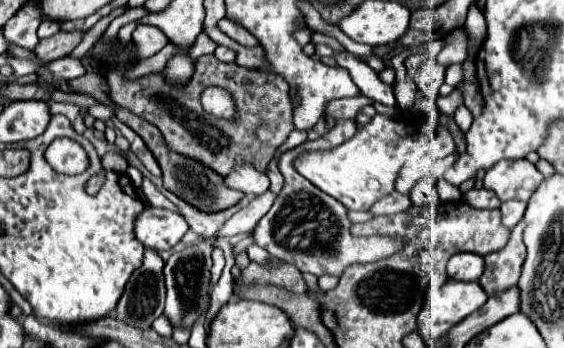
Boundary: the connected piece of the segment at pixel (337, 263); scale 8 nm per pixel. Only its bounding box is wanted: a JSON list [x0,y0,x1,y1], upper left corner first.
[254,119,404,277]

